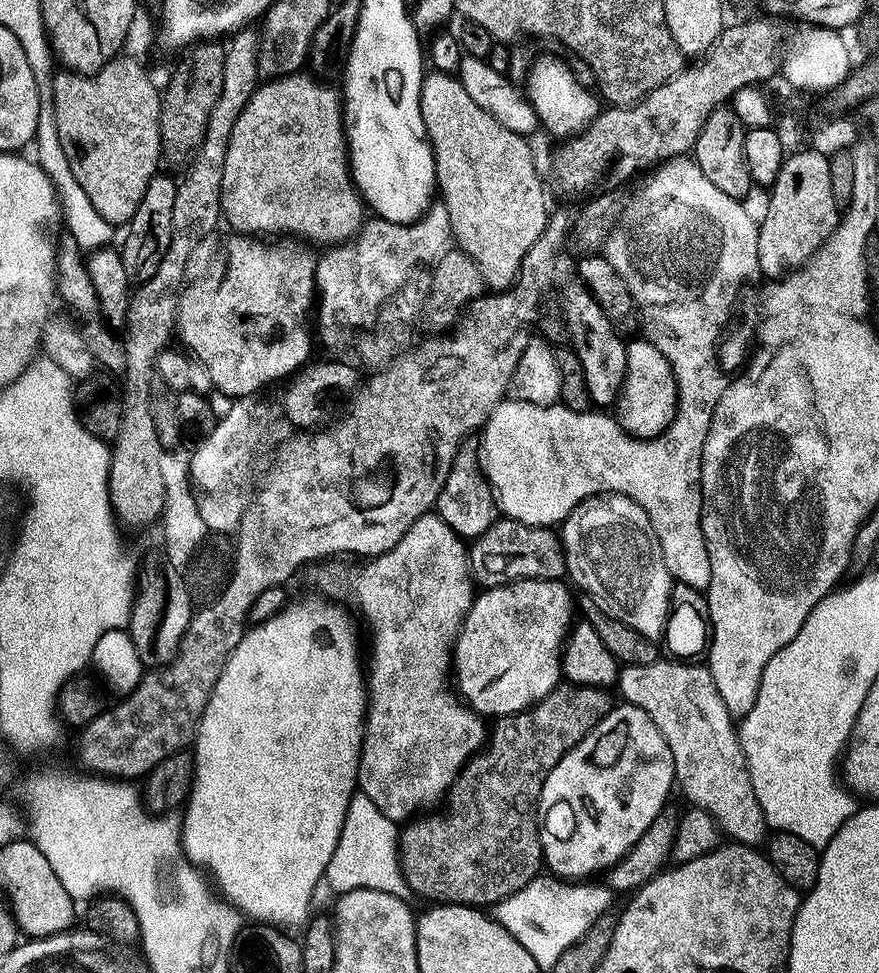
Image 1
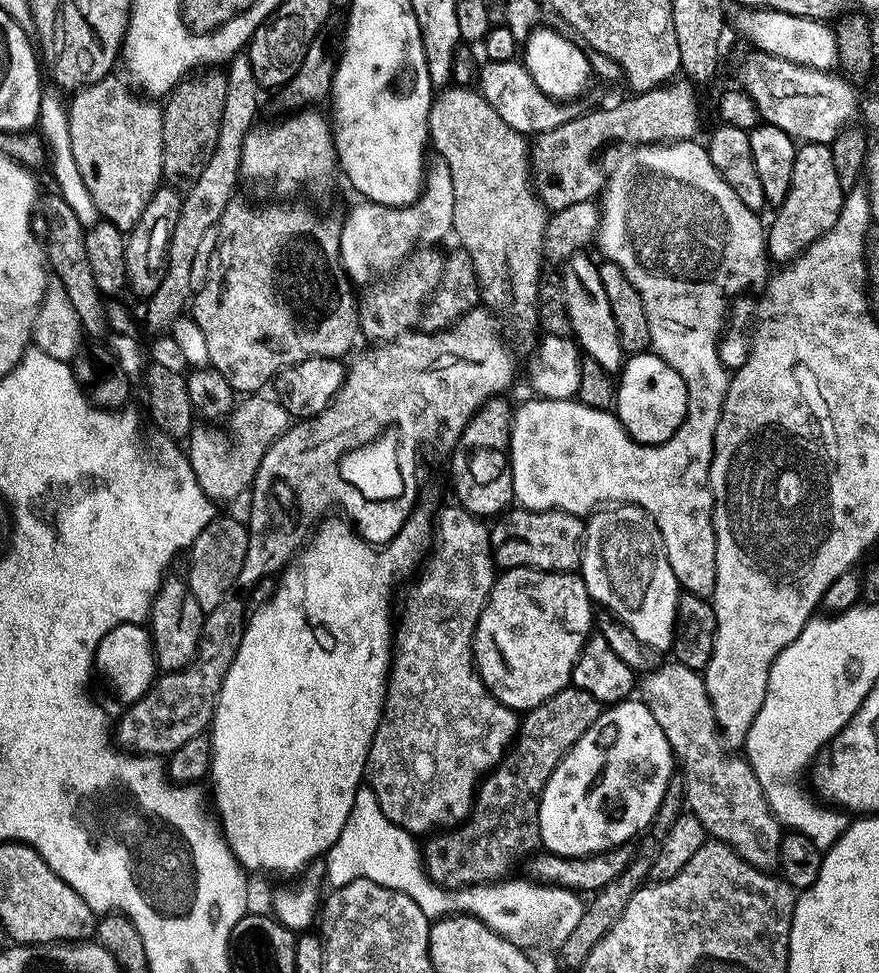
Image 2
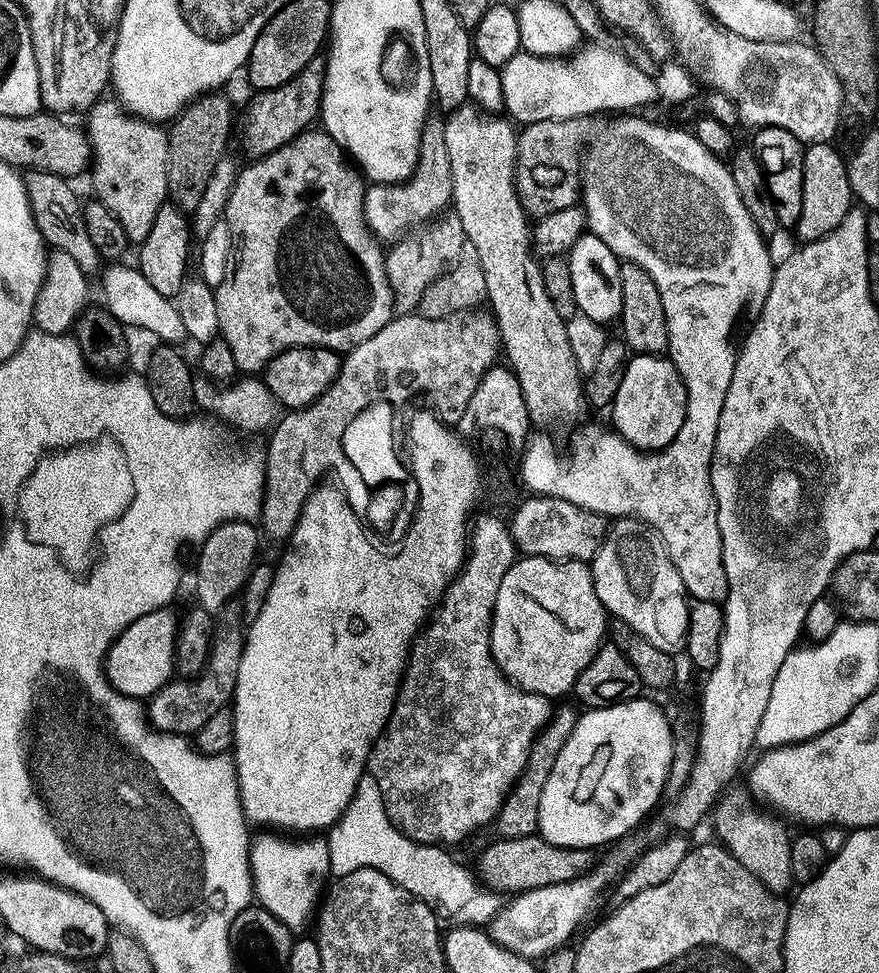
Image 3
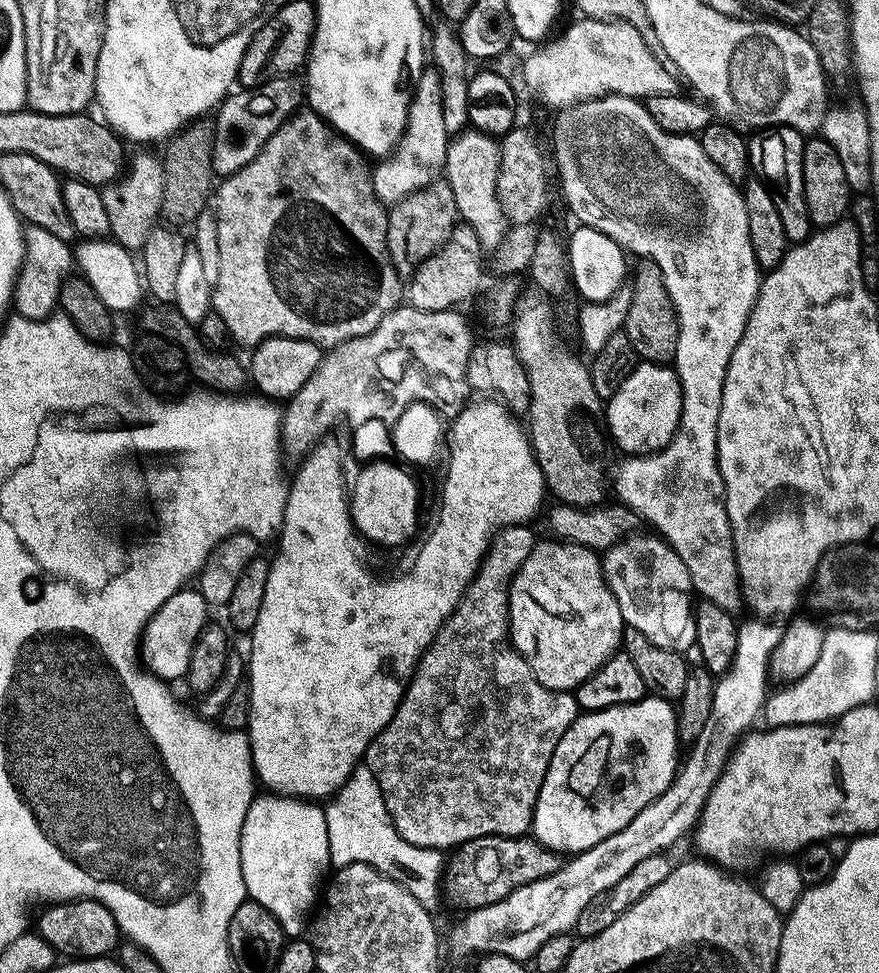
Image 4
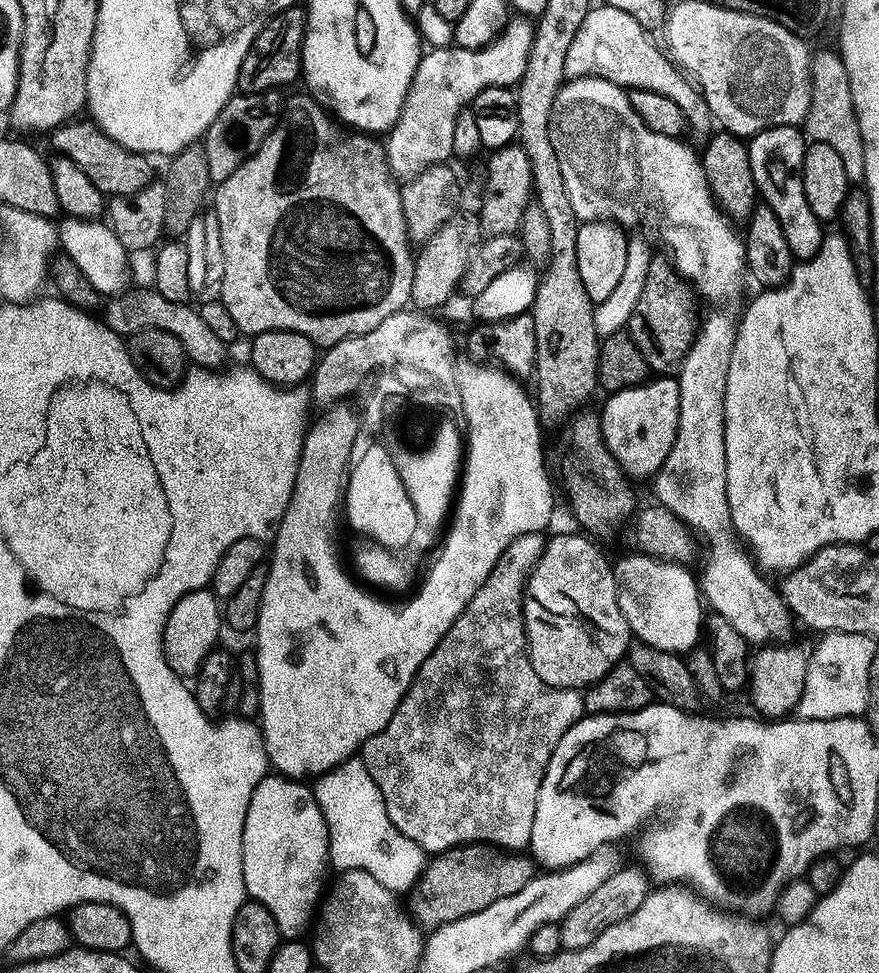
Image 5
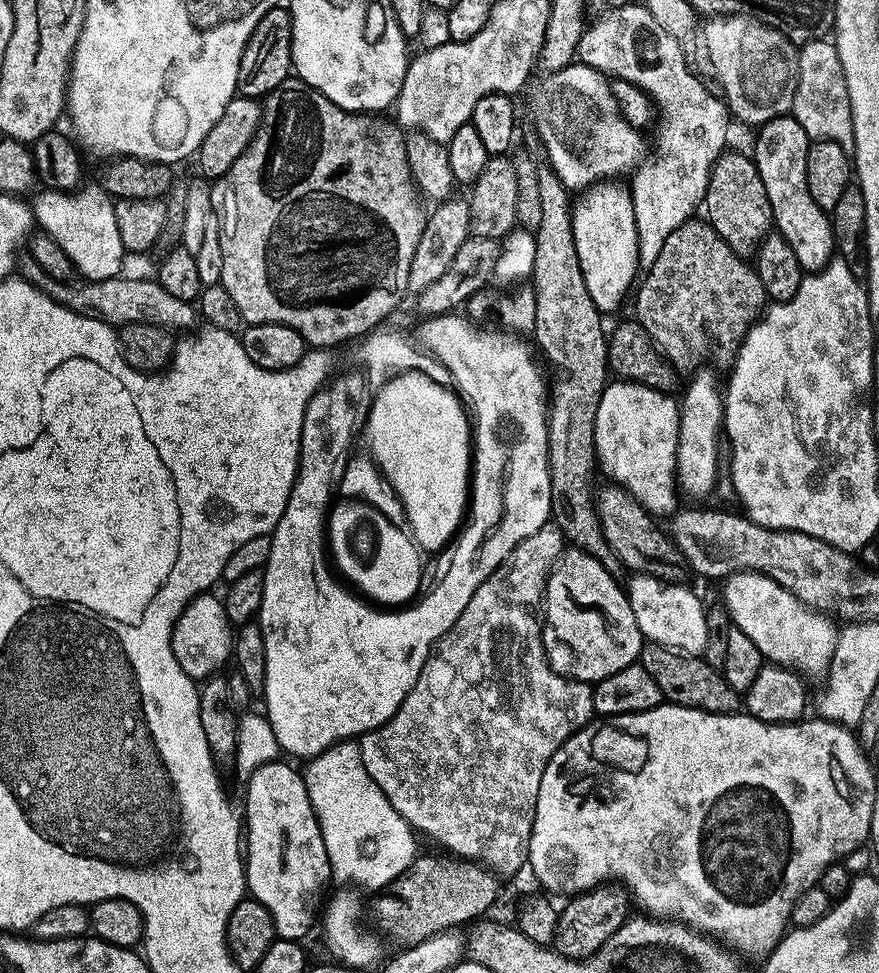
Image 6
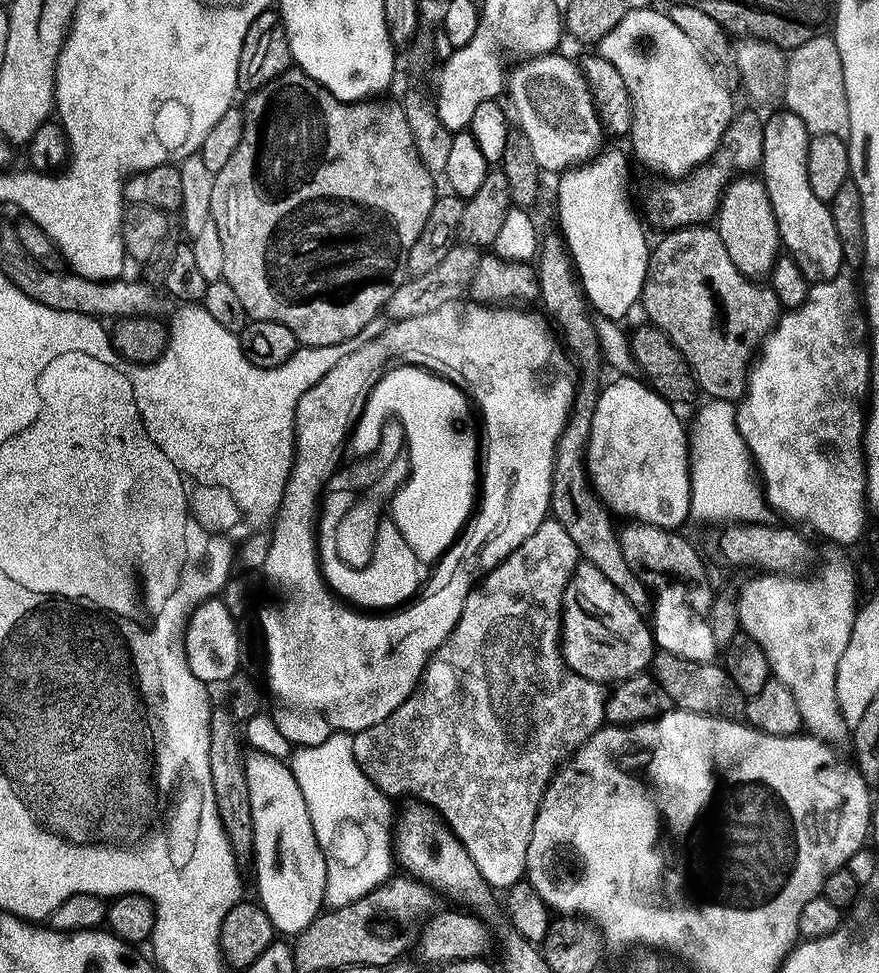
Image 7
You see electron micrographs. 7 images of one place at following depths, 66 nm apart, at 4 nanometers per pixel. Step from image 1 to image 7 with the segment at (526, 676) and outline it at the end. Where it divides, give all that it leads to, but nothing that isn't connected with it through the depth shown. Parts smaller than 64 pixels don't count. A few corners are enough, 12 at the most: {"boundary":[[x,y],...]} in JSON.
{"boundary":[[596,569],[562,593],[560,655],[619,682],[654,655],[649,621]]}

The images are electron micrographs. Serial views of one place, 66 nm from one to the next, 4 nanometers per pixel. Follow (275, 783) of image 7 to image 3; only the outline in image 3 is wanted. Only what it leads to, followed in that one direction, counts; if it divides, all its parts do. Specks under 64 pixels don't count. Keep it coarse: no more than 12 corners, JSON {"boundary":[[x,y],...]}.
{"boundary":[[253,839],[259,907],[299,932],[331,873],[327,839]]}

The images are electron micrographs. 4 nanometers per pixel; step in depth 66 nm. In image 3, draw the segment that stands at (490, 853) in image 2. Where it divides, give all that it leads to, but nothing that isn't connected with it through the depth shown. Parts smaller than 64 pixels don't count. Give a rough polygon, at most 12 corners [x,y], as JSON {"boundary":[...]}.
{"boundary":[[553,711],[494,828],[506,840],[540,826],[546,778],[578,712]]}

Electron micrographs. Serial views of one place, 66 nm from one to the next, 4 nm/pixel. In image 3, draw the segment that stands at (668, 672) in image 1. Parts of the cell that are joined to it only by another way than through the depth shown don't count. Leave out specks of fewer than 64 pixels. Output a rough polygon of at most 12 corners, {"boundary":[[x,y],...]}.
{"boundary":[[725,791],[715,839],[777,894],[794,884],[790,832],[747,791]]}

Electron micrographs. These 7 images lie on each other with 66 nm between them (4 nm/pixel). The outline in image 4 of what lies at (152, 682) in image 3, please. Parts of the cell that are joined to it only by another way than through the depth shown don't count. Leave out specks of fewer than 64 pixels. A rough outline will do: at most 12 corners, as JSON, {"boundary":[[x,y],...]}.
{"boundary":[[195,587],[148,620],[142,656],[161,681],[189,675],[192,645],[210,623]]}

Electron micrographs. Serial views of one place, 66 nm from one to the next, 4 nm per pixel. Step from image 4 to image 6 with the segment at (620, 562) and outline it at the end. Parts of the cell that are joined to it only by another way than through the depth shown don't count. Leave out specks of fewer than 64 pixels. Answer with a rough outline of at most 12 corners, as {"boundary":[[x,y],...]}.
{"boundary":[[656,574],[626,591],[645,641],[700,656],[706,604]]}

